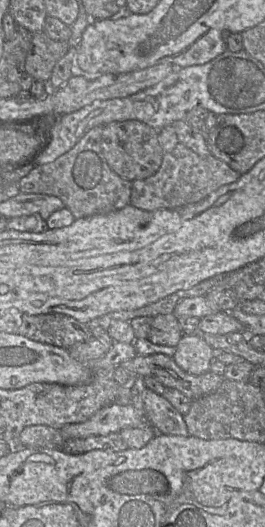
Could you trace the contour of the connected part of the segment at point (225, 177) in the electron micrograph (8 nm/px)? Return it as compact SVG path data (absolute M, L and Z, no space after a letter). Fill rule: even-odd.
M184 144L165 152L159 169L145 179L132 181L130 204L147 211L178 208L198 202L220 187L238 180L240 173L212 155L200 156Z

